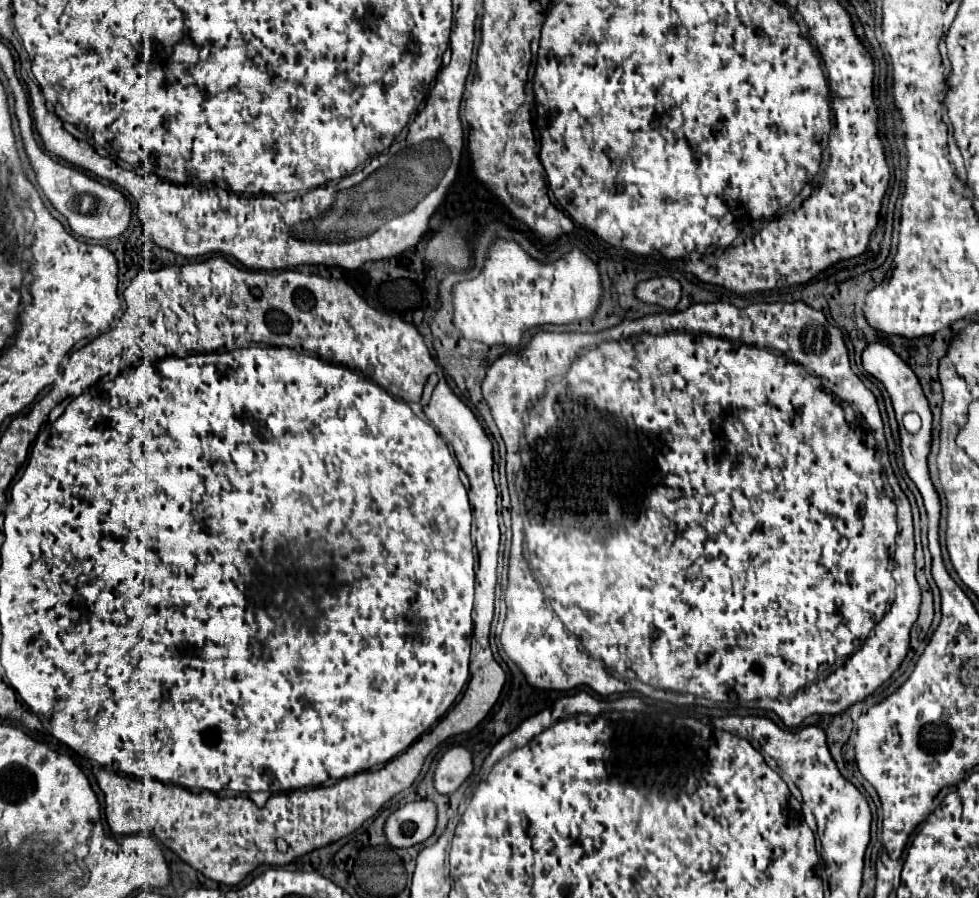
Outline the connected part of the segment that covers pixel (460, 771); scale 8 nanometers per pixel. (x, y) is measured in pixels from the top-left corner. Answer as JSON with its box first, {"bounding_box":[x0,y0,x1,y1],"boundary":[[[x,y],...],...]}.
{"bounding_box":[435,746,473,794],"boundary":[[[455,746],[443,754],[435,770],[435,788],[441,794],[455,792],[473,772],[473,756],[467,748]]]}

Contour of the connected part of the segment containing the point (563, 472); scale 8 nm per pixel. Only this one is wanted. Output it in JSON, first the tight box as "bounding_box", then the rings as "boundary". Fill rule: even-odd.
{"bounding_box":[481,302,921,728],"boundary":[[[713,302],[713,304],[691,304],[691,306],[689,306],[689,308],[687,308],[687,310],[683,310],[683,312],[673,312],[673,314],[667,314],[667,312],[663,312],[663,314],[651,314],[651,316],[645,316],[645,318],[641,318],[641,320],[628,320],[628,319],[624,319],[624,320],[623,320],[623,322],[621,322],[621,323],[620,323],[620,324],[619,324],[619,326],[615,326],[615,328],[610,328],[610,329],[607,329],[607,330],[603,330],[603,331],[600,331],[600,332],[545,332],[545,330],[539,330],[539,332],[535,332],[535,336],[533,336],[533,338],[531,338],[531,340],[529,340],[529,344],[527,344],[527,346],[525,346],[525,348],[523,348],[523,350],[521,350],[521,352],[505,352],[505,354],[503,354],[503,356],[499,356],[499,360],[495,360],[495,362],[493,362],[493,364],[491,364],[491,368],[487,368],[487,372],[485,372],[485,378],[483,378],[483,384],[481,384],[481,388],[483,388],[483,398],[485,398],[485,402],[487,402],[487,404],[489,404],[489,410],[491,410],[491,414],[493,414],[493,420],[495,420],[495,424],[497,424],[497,428],[499,428],[499,432],[501,432],[501,436],[503,436],[503,440],[505,440],[505,446],[507,446],[507,476],[509,476],[509,477],[507,477],[507,479],[508,479],[508,487],[509,487],[509,492],[510,492],[510,493],[517,493],[517,492],[519,492],[519,516],[521,516],[521,518],[523,518],[523,530],[513,530],[513,542],[511,542],[511,558],[509,558],[509,584],[507,584],[507,590],[505,590],[505,602],[507,602],[507,618],[505,618],[505,626],[503,626],[503,632],[501,632],[501,644],[503,644],[503,650],[505,650],[505,654],[507,654],[507,656],[509,656],[509,658],[511,658],[511,660],[513,660],[513,662],[515,662],[515,664],[517,664],[517,666],[519,666],[519,668],[521,668],[521,672],[523,672],[523,674],[525,674],[525,680],[527,680],[527,682],[529,682],[529,684],[531,684],[531,686],[533,686],[533,688],[539,688],[539,690],[571,690],[571,688],[577,688],[577,686],[589,686],[589,688],[593,688],[593,690],[595,690],[595,692],[597,692],[597,694],[599,694],[599,696],[611,696],[611,694],[619,694],[619,692],[629,692],[629,690],[637,690],[637,692],[645,692],[645,686],[643,686],[643,684],[649,684],[649,686],[653,686],[653,688],[663,688],[663,690],[673,690],[673,692],[683,692],[683,694],[695,694],[695,696],[701,696],[701,698],[707,698],[707,700],[715,700],[715,702],[731,702],[731,700],[737,700],[737,698],[739,698],[739,700],[757,700],[757,698],[765,698],[765,700],[761,700],[761,708],[765,708],[765,710],[773,710],[773,712],[775,712],[775,714],[777,714],[777,716],[779,716],[779,718],[781,718],[781,720],[783,720],[783,724],[785,724],[785,726],[789,726],[789,728],[795,728],[795,726],[799,726],[799,724],[801,724],[801,722],[803,722],[803,720],[805,720],[805,718],[807,718],[807,716],[811,716],[811,714],[833,714],[833,716],[835,716],[835,714],[841,714],[841,712],[845,712],[845,710],[847,710],[847,708],[849,708],[849,706],[851,706],[851,704],[855,704],[855,702],[859,702],[859,700],[863,700],[863,698],[867,698],[867,696],[869,696],[869,694],[873,694],[873,692],[875,692],[875,690],[877,690],[877,688],[879,688],[879,686],[881,686],[881,684],[883,684],[883,682],[885,682],[885,680],[889,680],[889,678],[891,678],[891,674],[893,674],[893,672],[895,672],[895,670],[897,670],[897,668],[899,668],[899,666],[901,666],[901,662],[903,662],[903,658],[905,658],[905,654],[907,654],[907,648],[909,648],[909,632],[911,632],[911,626],[913,626],[913,624],[915,624],[915,620],[917,620],[917,616],[919,616],[919,604],[921,604],[921,588],[919,588],[919,584],[917,584],[917,580],[915,580],[915,560],[913,560],[913,552],[915,552],[915,542],[914,542],[914,526],[913,526],[913,518],[909,518],[909,510],[911,510],[911,506],[909,506],[909,500],[907,500],[907,496],[906,496],[906,495],[905,495],[905,494],[904,494],[904,492],[903,492],[903,490],[902,490],[902,489],[901,489],[901,487],[900,487],[900,485],[899,485],[899,482],[898,482],[898,480],[897,480],[897,478],[896,478],[896,476],[895,476],[895,474],[894,474],[894,472],[893,472],[893,470],[892,470],[892,466],[891,466],[891,463],[890,463],[890,459],[889,459],[889,454],[888,454],[888,449],[887,449],[887,442],[886,442],[886,438],[885,438],[885,434],[884,434],[884,425],[883,425],[883,421],[882,421],[882,418],[881,418],[881,414],[880,414],[880,410],[879,410],[879,408],[877,408],[877,400],[875,400],[875,396],[873,396],[873,392],[871,392],[871,390],[869,390],[869,388],[867,388],[867,386],[865,386],[865,384],[863,384],[863,382],[861,382],[861,380],[859,380],[859,378],[857,378],[857,374],[855,374],[855,372],[853,372],[853,370],[851,370],[851,364],[849,364],[849,354],[847,354],[847,346],[845,346],[845,342],[843,342],[843,332],[841,332],[841,330],[839,330],[839,328],[837,328],[837,326],[831,326],[831,324],[829,324],[829,322],[827,322],[827,318],[825,318],[825,314],[823,314],[823,312],[819,312],[819,310],[813,310],[813,308],[811,308],[811,306],[807,306],[807,304],[803,304],[803,302],[793,302],[793,304],[785,304],[785,302],[775,302],[775,304],[765,304],[765,302],[761,302],[761,304],[751,304],[751,306],[747,306],[747,308],[737,308],[737,306],[731,306],[731,304],[725,304],[725,302]],[[817,376],[819,376],[819,378],[823,378],[823,380],[827,380],[827,382],[829,382],[829,386],[831,386],[831,388],[833,388],[833,390],[835,390],[835,392],[837,392],[837,394],[839,394],[839,396],[841,396],[841,398],[843,398],[843,400],[845,400],[845,402],[849,402],[849,404],[851,404],[851,406],[853,406],[853,408],[855,408],[855,410],[857,410],[857,412],[859,412],[859,414],[861,414],[861,416],[863,416],[863,418],[865,418],[865,420],[867,420],[867,424],[869,424],[869,428],[871,428],[871,430],[869,430],[869,428],[867,428],[867,424],[863,424],[863,418],[861,418],[861,416],[859,416],[859,414],[857,414],[857,412],[855,412],[855,410],[853,410],[853,408],[851,408],[851,406],[849,406],[849,404],[843,404],[843,400],[839,400],[839,398],[837,398],[837,396],[835,396],[835,394],[833,394],[833,392],[831,392],[831,390],[829,390],[829,388],[827,388],[827,386],[823,386],[823,382],[821,382],[821,380],[819,380],[819,378],[817,378]],[[523,416],[525,416],[525,440],[527,440],[527,452],[525,452],[525,454],[523,454],[523,466],[521,466],[521,460],[519,460],[519,444],[521,444],[521,440],[523,440]],[[519,466],[521,466],[521,470],[519,470],[519,476],[517,476],[517,491],[516,491],[516,487],[515,487],[515,478],[516,478],[516,477],[514,477],[514,476],[515,476],[515,475],[513,475],[513,474],[515,474],[515,468],[519,468]],[[895,498],[897,498],[897,506],[899,506],[899,510],[901,510],[901,512],[903,512],[903,514],[907,514],[907,516],[903,516],[903,518],[899,518],[899,536],[897,536],[897,506],[895,506]],[[631,500],[635,500],[635,502],[637,502],[637,504],[645,504],[645,506],[643,506],[643,508],[645,508],[645,510],[643,510],[643,512],[641,512],[641,510],[639,510],[639,512],[637,512],[637,514],[635,514],[635,516],[637,516],[637,518],[631,518],[631,514],[629,514],[629,516],[627,516],[627,512],[625,512],[625,504],[631,504]],[[525,540],[527,540],[527,550],[529,550],[529,564],[531,564],[531,568],[529,568],[529,564],[527,564],[527,560],[525,560],[525,556],[523,556],[523,546],[525,546]],[[893,552],[895,552],[895,570],[893,570],[893,578],[895,578],[895,600],[893,600],[893,604],[891,604],[891,608],[889,608],[889,612],[887,612],[887,602],[889,602],[889,596],[891,596],[891,580],[893,580],[893,578],[891,578],[891,568],[893,568],[893,566],[891,566],[891,564],[893,564]],[[701,602],[709,602],[709,604],[715,604],[715,610],[707,610],[707,608],[705,608],[705,606],[707,606],[707,604],[701,604]],[[657,636],[661,636],[661,638],[663,638],[663,636],[665,636],[665,638],[667,638],[667,642],[661,642],[661,644],[659,644],[659,638],[657,638]],[[603,664],[605,664],[605,666],[607,666],[607,668],[609,668],[609,670],[611,670],[611,672],[613,672],[613,674],[617,674],[617,676],[621,676],[621,678],[625,678],[625,676],[629,676],[629,678],[637,678],[637,680],[641,680],[641,682],[643,682],[643,684],[641,684],[641,682],[637,682],[637,680],[619,680],[619,678],[615,678],[615,676],[613,676],[613,674],[611,674],[611,672],[609,672],[609,670],[607,670],[607,668],[605,668],[605,666],[603,666]],[[833,666],[835,666],[835,670],[833,670],[833,672],[831,672],[831,674],[829,674],[829,676],[827,676],[827,678],[825,678],[825,680],[817,680],[817,678],[819,678],[819,676],[823,676],[823,674],[825,674],[825,672],[827,672],[827,670],[831,670],[831,668],[833,668]]]}

